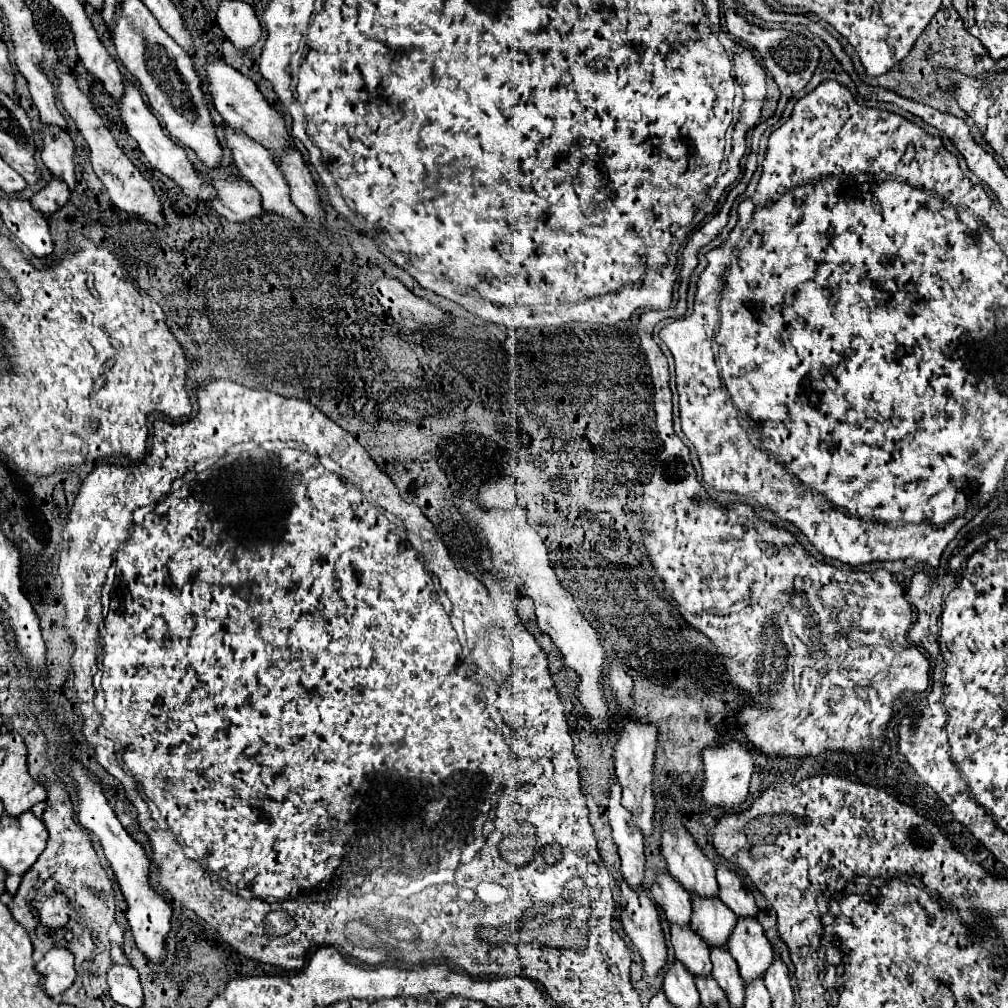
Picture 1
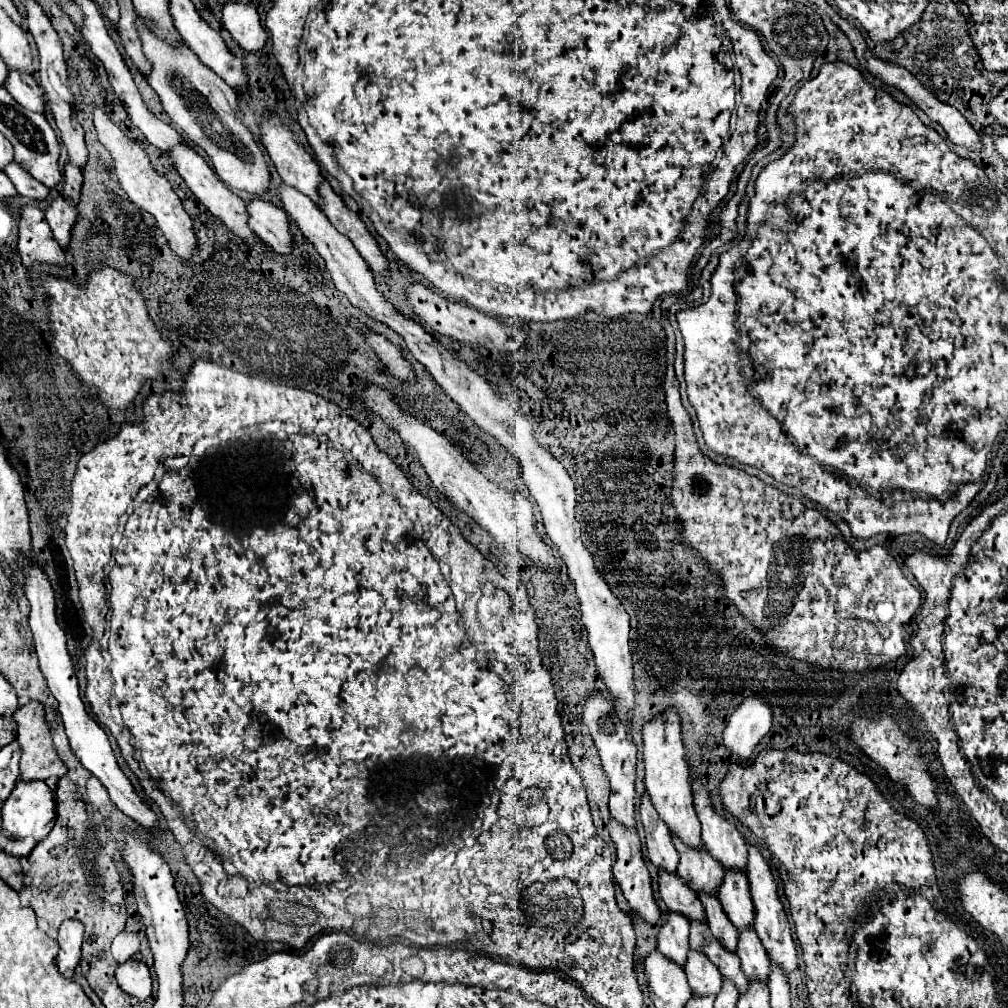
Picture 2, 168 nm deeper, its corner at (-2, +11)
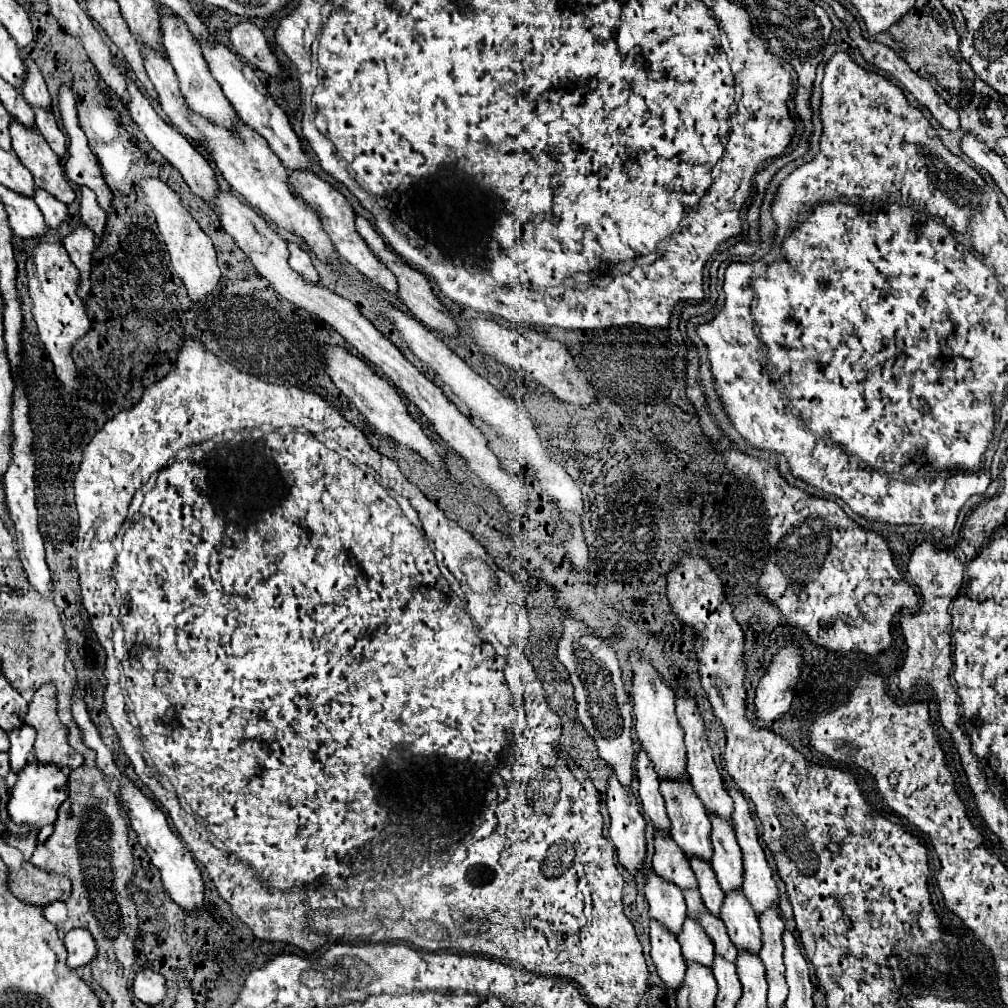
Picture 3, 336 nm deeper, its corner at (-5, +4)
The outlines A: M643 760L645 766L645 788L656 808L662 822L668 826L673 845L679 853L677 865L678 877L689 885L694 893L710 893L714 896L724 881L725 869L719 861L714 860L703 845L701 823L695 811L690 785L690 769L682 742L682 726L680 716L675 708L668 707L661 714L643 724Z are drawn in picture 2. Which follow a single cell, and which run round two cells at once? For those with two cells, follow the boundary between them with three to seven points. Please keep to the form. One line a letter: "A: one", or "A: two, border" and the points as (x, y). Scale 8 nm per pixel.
A: two, border (670, 832), (672, 831), (683, 844), (691, 848), (703, 848)

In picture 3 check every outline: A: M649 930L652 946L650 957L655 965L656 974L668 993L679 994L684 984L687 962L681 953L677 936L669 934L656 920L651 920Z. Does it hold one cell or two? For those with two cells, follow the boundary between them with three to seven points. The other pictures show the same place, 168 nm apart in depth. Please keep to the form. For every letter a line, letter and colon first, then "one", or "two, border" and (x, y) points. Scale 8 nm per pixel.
A: one

